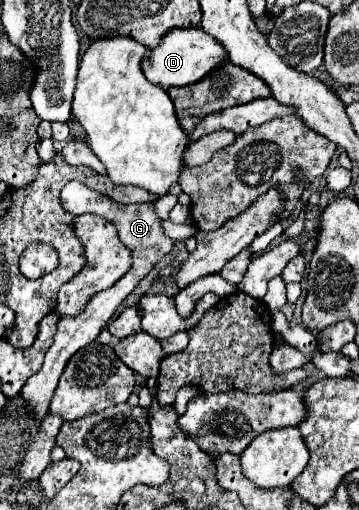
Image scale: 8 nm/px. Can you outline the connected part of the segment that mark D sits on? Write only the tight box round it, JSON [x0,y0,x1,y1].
[143,26,227,88]

